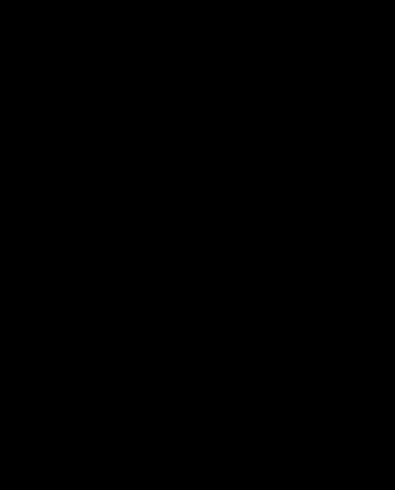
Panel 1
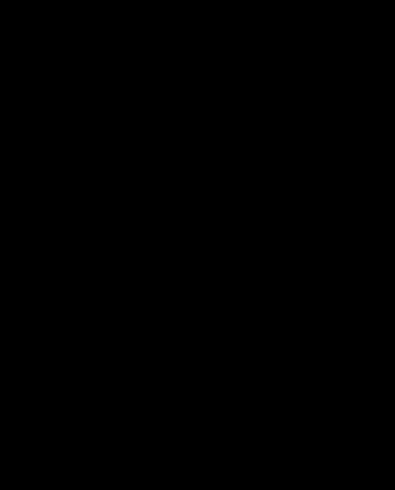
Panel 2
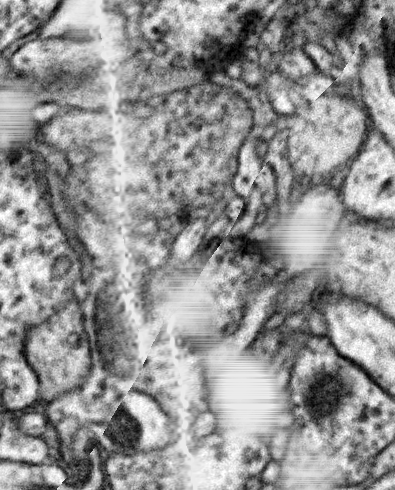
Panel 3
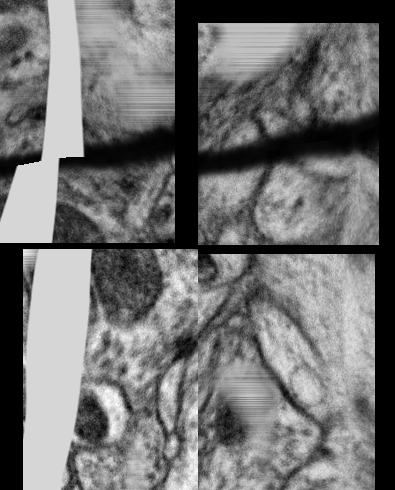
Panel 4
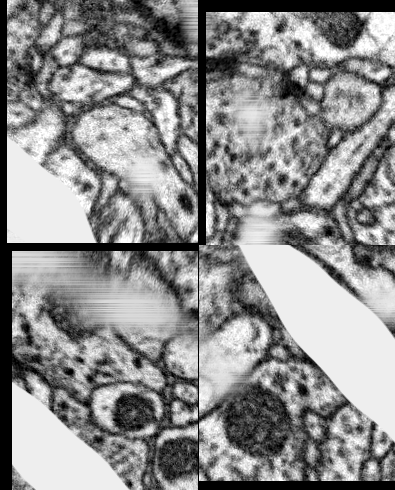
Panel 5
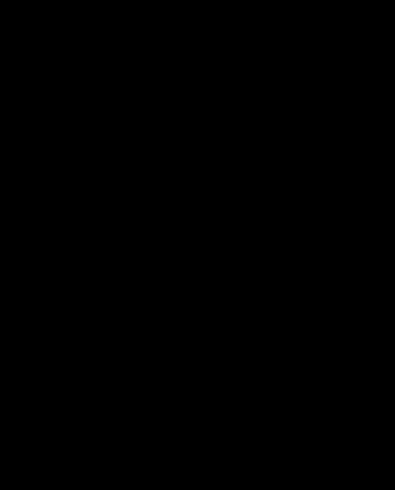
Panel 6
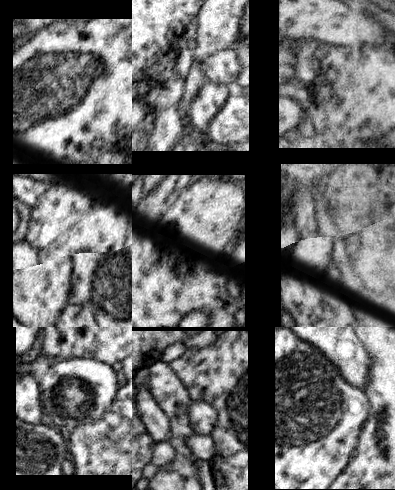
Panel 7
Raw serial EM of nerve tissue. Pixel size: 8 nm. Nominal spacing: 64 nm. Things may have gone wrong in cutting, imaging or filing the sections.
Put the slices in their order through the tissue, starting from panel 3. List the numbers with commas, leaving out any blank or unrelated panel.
3, 4, 5, 7

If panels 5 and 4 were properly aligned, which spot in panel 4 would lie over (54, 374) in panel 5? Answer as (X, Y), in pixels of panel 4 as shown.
(158, 365)

